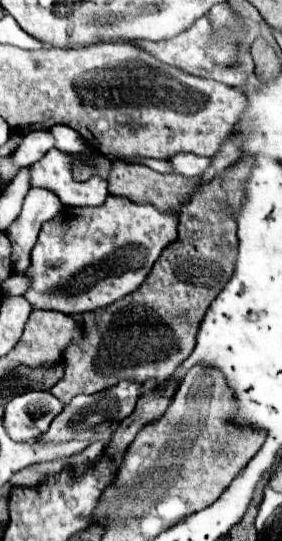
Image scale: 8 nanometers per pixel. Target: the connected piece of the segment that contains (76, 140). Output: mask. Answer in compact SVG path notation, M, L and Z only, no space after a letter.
M57 124L50 129L55 139L55 147L69 154L78 154L88 147L84 139L69 126Z

